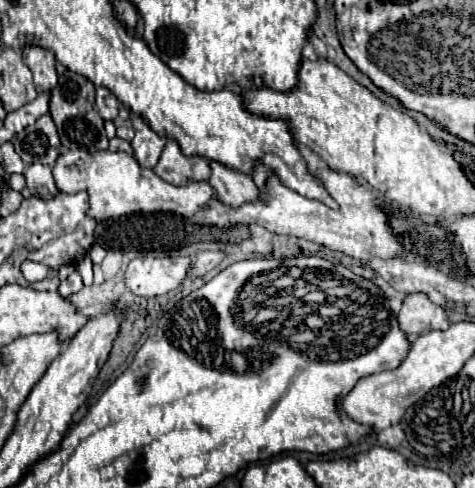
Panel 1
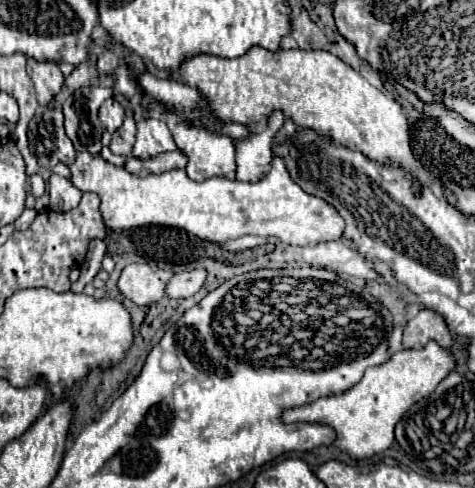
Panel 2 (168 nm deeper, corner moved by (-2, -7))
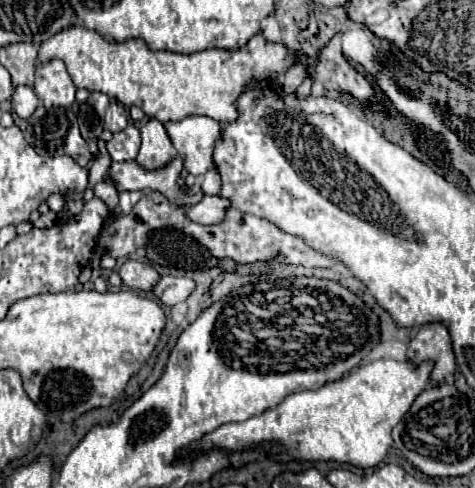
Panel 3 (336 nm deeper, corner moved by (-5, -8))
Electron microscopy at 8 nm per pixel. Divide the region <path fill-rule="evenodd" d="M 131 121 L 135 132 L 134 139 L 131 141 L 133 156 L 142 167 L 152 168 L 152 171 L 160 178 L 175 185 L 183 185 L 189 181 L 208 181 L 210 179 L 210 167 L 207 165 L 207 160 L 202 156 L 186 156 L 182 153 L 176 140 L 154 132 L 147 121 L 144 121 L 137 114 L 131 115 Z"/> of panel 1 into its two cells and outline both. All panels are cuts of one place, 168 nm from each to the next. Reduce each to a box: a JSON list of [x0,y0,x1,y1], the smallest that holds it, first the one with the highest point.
[[131,114,168,168],[152,138,211,185]]

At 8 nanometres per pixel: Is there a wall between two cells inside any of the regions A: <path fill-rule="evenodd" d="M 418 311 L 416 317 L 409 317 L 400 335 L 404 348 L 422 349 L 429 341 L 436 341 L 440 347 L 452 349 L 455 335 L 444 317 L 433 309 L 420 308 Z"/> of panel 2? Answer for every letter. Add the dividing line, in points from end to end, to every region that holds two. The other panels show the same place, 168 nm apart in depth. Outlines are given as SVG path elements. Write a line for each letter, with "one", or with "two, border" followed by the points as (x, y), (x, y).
A: one

